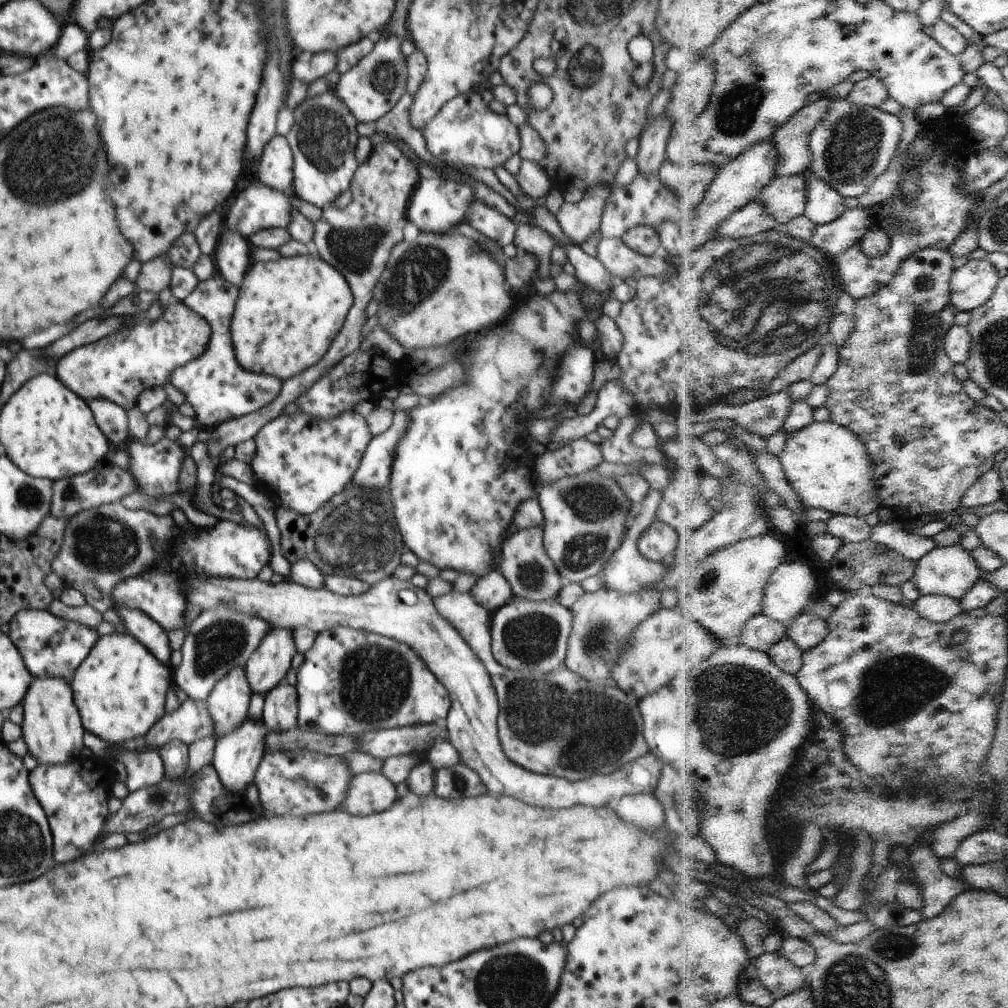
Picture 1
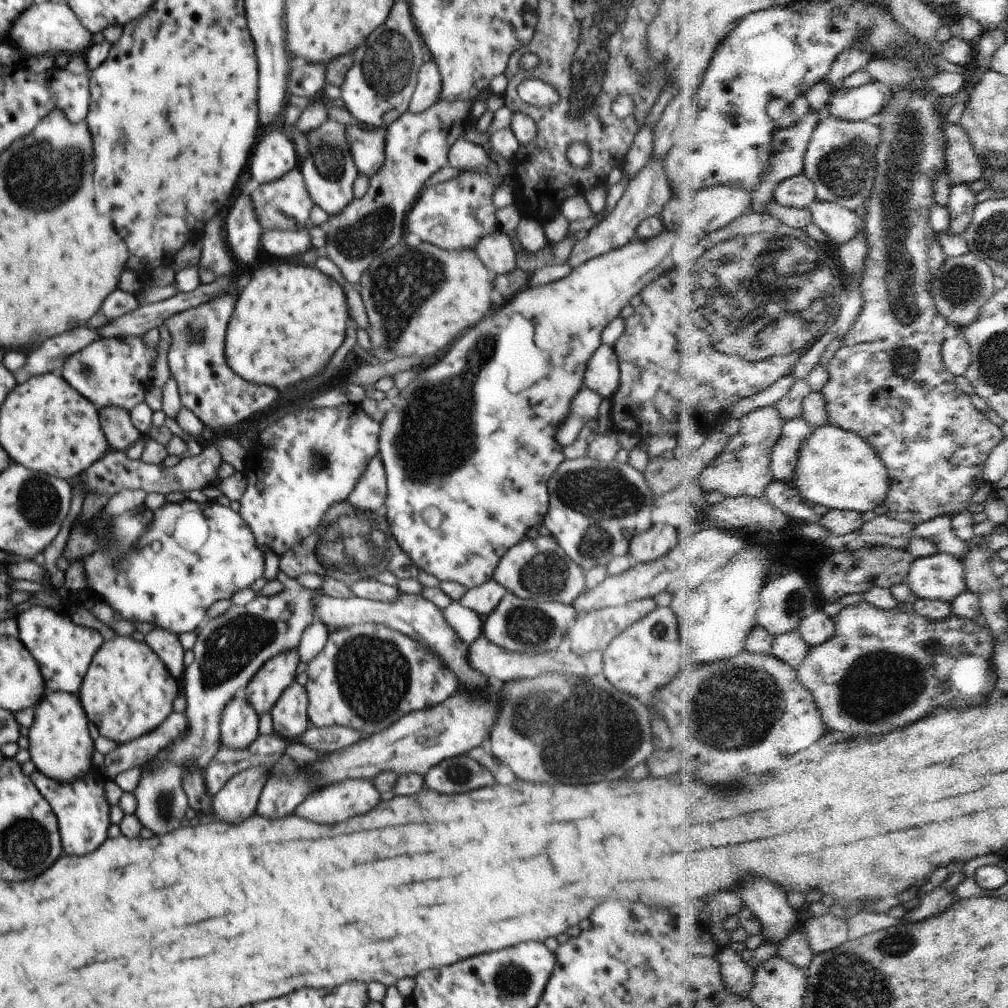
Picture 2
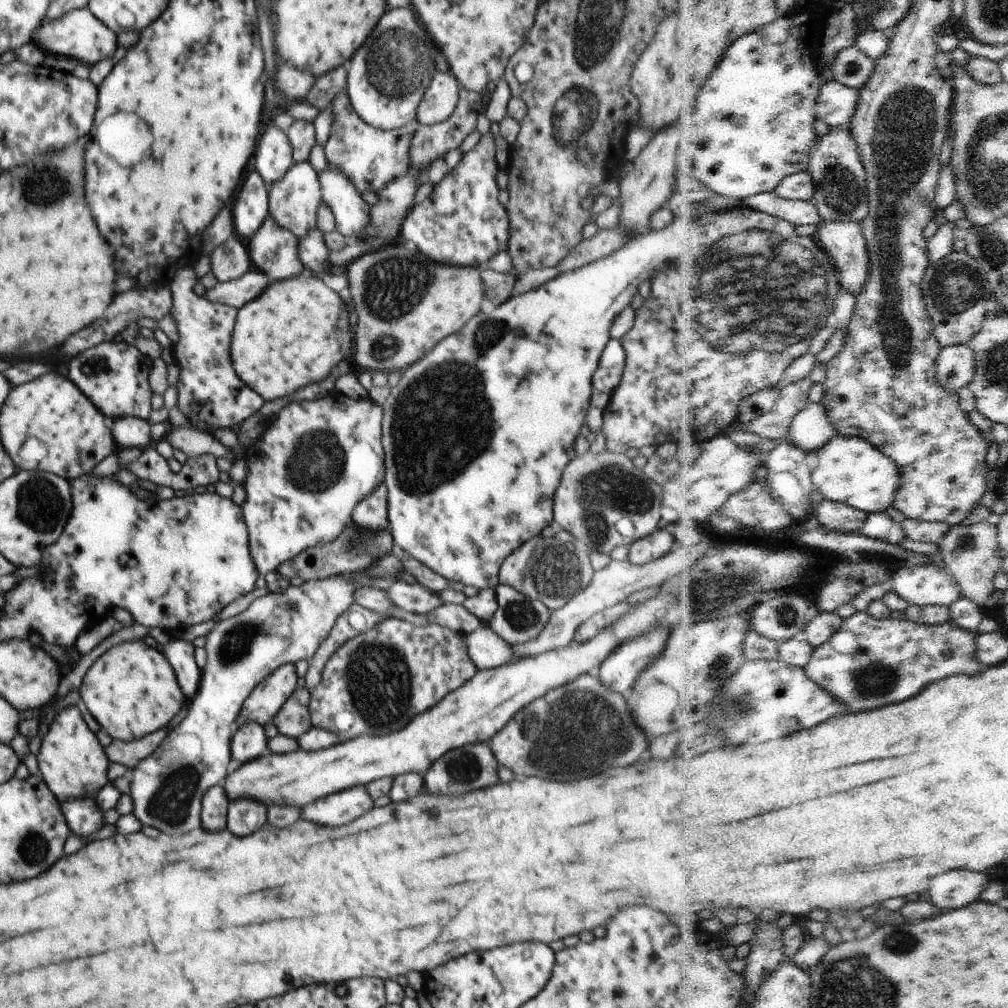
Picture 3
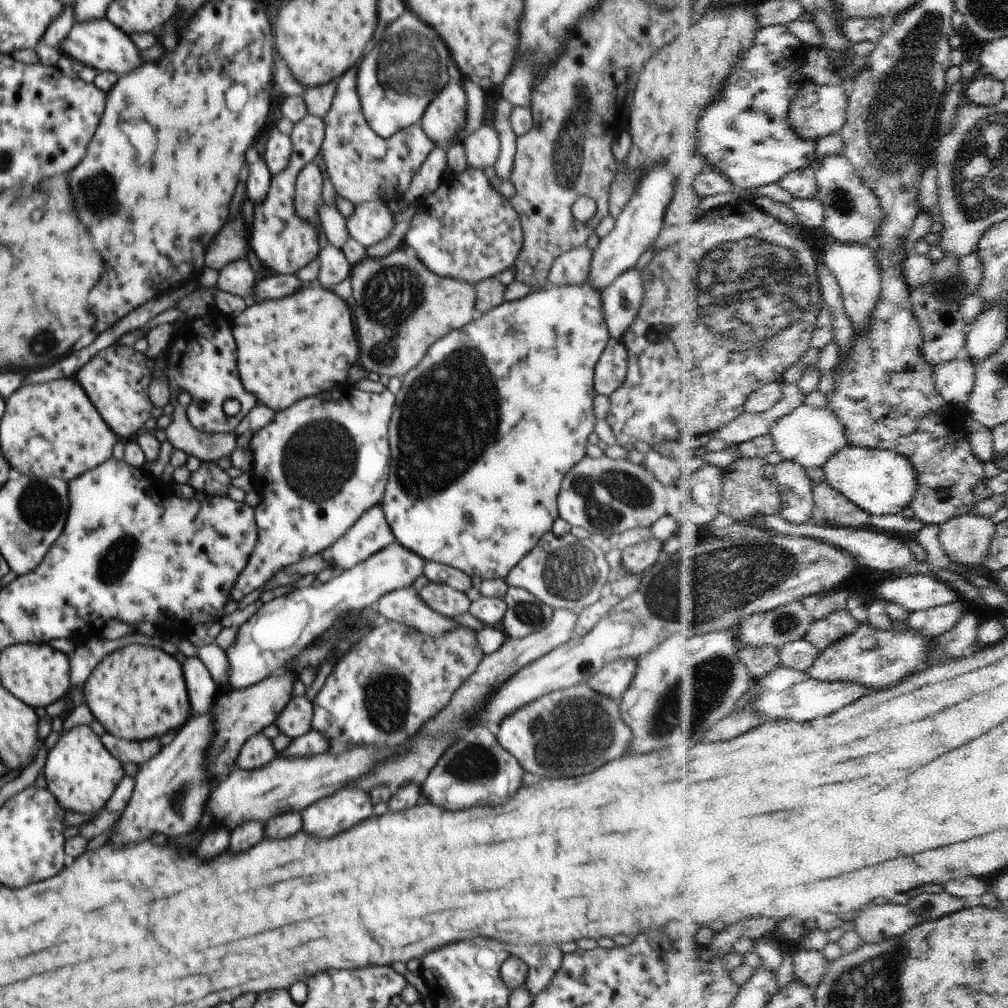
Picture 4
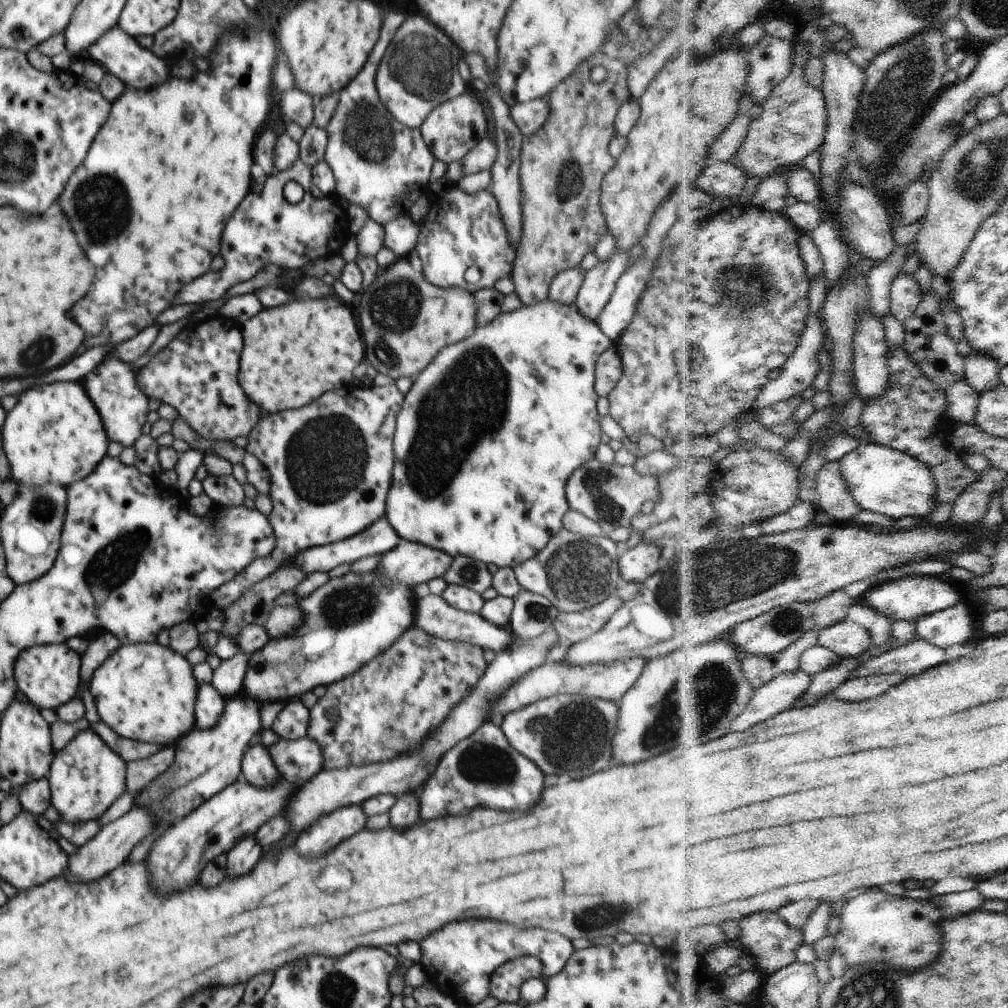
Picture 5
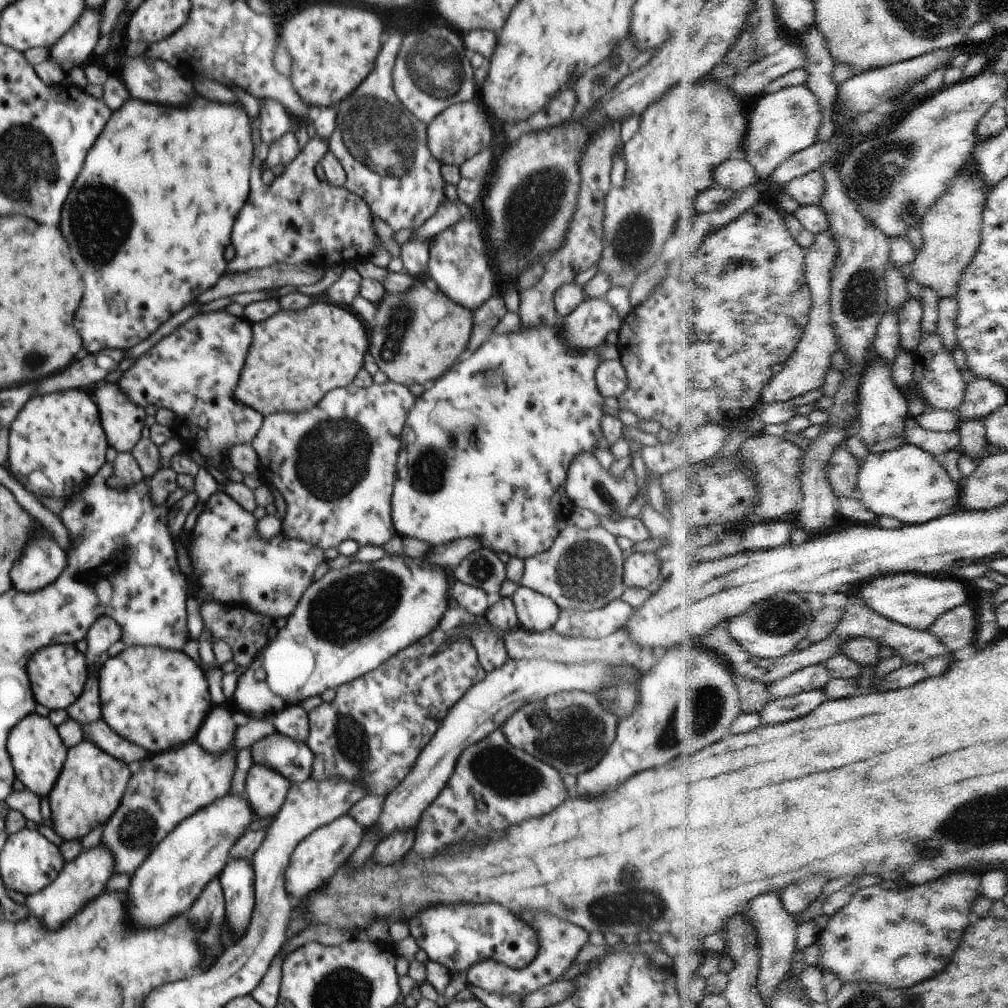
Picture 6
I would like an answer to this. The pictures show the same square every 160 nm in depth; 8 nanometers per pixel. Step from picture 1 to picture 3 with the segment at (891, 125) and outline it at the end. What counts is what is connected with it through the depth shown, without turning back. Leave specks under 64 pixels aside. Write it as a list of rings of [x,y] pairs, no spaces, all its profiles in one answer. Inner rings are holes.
[[[832,127],[829,134],[817,140],[819,146],[815,147],[811,167],[815,177],[818,190],[813,201],[818,205],[824,221],[835,222],[857,222],[863,223],[871,215],[871,200],[869,195],[869,184],[867,168],[864,166],[857,140],[854,138],[850,127]]]

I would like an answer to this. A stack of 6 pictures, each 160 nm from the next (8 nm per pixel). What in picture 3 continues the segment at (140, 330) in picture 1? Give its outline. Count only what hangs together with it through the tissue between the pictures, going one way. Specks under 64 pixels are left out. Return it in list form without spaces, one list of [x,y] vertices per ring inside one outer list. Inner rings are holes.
[[[108,341],[79,352],[67,362],[67,377],[111,421],[120,417],[138,417],[148,420],[153,392],[149,383],[152,358],[143,355],[132,343]]]

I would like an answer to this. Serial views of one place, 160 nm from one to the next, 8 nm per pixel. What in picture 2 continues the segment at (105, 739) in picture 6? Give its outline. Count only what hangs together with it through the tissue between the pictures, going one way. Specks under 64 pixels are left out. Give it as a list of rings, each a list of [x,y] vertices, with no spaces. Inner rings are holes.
[[[174,712],[156,730],[152,730],[132,742],[119,744],[109,754],[106,754],[104,758],[105,774],[114,781],[118,774],[130,768],[142,768],[152,758],[156,758],[156,754],[160,754],[160,750],[168,748],[168,744],[172,740],[176,740],[176,736],[184,734],[188,730],[188,726],[185,712],[180,714]]]

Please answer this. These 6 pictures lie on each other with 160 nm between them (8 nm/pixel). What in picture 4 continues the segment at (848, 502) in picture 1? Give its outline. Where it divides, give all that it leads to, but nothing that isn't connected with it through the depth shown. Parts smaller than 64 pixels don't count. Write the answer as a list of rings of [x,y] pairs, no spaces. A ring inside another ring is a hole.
[[[848,445],[823,469],[824,478],[858,506],[873,515],[897,515],[910,507],[919,495],[919,470],[908,456],[892,449],[871,449]]]

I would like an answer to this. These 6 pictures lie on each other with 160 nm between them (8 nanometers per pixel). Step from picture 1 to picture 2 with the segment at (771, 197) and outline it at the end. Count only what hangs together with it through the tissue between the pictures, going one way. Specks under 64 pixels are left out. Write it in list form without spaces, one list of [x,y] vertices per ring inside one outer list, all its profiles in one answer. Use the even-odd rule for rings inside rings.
[[[806,172],[782,182],[775,196],[779,204],[788,208],[808,208],[818,202],[816,184]]]

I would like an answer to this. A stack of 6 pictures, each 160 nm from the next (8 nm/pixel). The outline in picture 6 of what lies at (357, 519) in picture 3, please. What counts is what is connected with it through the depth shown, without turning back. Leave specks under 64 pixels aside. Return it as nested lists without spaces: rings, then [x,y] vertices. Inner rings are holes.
[[[224,490],[216,491],[208,502],[203,504],[190,536],[191,545],[188,553],[194,574],[193,579],[187,578],[187,599],[195,596],[204,602],[223,605],[234,603],[234,608],[237,603],[249,611],[260,613],[273,620],[288,618],[294,612],[304,591],[313,583],[312,576],[316,567],[326,561],[321,548],[313,547],[304,540],[286,538],[282,532],[269,540],[261,537],[254,515],[245,511]]]

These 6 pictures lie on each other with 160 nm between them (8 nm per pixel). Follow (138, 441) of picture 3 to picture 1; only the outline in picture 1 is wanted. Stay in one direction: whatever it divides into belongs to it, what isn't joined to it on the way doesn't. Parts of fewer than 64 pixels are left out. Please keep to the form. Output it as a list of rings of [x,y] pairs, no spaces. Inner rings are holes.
[[[90,399],[87,403],[98,428],[112,444],[120,446],[129,442],[128,413],[125,408],[108,399]]]

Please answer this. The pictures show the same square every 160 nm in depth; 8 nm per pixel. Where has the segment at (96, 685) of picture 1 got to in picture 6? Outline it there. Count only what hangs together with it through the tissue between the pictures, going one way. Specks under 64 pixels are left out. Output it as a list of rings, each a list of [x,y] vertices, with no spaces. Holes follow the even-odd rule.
[[[132,645],[125,647],[125,649],[112,657],[108,657],[102,664],[99,670],[99,697],[101,698],[101,713],[102,718],[108,723],[108,726],[122,738],[137,744],[139,747],[145,748],[150,755],[161,753],[164,751],[170,751],[176,747],[180,747],[180,744],[186,744],[194,738],[194,734],[198,732],[200,724],[204,722],[206,714],[210,712],[210,708],[214,708],[211,701],[211,694],[209,691],[209,684],[207,676],[203,670],[200,670],[200,666],[192,658],[188,657],[184,651],[175,651],[170,649],[163,649],[162,647],[144,646],[144,645]]]

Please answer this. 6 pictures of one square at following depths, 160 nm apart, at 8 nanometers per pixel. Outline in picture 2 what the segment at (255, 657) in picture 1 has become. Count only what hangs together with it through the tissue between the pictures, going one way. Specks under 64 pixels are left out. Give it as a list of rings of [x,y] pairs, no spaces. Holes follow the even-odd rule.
[[[297,650],[280,652],[278,656],[270,658],[245,687],[246,700],[260,715],[270,713],[274,704],[280,699],[280,694],[289,688],[297,677],[296,668],[299,664]]]

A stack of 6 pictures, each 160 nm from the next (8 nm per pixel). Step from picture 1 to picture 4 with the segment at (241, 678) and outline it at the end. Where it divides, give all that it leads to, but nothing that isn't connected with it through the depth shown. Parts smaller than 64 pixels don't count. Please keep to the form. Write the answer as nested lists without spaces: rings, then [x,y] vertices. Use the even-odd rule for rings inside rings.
[[[262,733],[251,736],[240,749],[236,768],[245,771],[253,771],[269,762],[272,762],[278,756],[277,750],[274,748],[272,740],[268,739]]]

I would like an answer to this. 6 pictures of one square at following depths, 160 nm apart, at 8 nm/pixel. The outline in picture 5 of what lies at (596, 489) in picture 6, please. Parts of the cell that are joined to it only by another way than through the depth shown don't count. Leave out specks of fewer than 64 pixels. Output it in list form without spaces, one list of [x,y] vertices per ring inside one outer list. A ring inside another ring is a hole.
[[[591,459],[576,468],[570,476],[565,494],[570,510],[594,520],[604,535],[610,535],[617,528],[630,527],[634,516],[649,511],[653,505],[658,504],[660,490],[656,477],[642,475],[633,466],[603,464],[597,459]]]

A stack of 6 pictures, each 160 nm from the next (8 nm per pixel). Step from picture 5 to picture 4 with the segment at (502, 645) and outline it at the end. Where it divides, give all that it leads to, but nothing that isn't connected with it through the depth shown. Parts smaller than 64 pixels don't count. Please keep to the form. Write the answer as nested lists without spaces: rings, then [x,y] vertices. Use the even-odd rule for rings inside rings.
[[[412,586],[389,592],[374,604],[379,619],[393,620],[439,639],[460,626],[456,619],[435,611]]]

